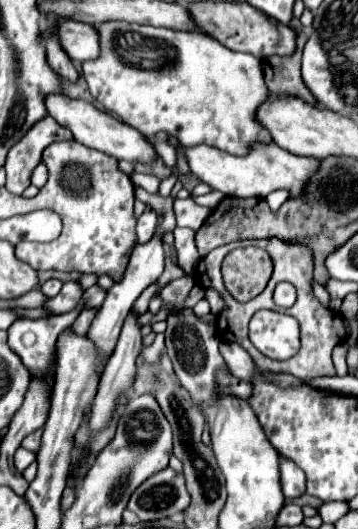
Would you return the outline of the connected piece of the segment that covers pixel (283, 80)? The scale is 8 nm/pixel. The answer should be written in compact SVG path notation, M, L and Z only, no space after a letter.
M296 27L294 31L298 35L298 49L290 57L268 57L266 61L262 61L264 81L272 93L290 93L318 107L318 101L310 97L310 91L306 89L306 85L302 85L302 77L300 77L300 57L306 43L306 33Z

